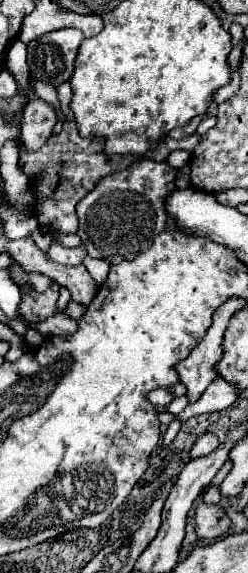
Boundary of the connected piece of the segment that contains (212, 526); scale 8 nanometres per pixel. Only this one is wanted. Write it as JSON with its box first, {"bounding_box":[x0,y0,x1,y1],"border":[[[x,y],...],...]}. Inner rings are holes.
{"bounding_box":[195,501,231,541],"border":[[[201,501],[195,507],[195,525],[197,525],[199,539],[213,541],[213,539],[221,537],[229,529],[231,521],[229,521],[227,513],[223,511],[223,507],[209,505],[209,503]]]}

